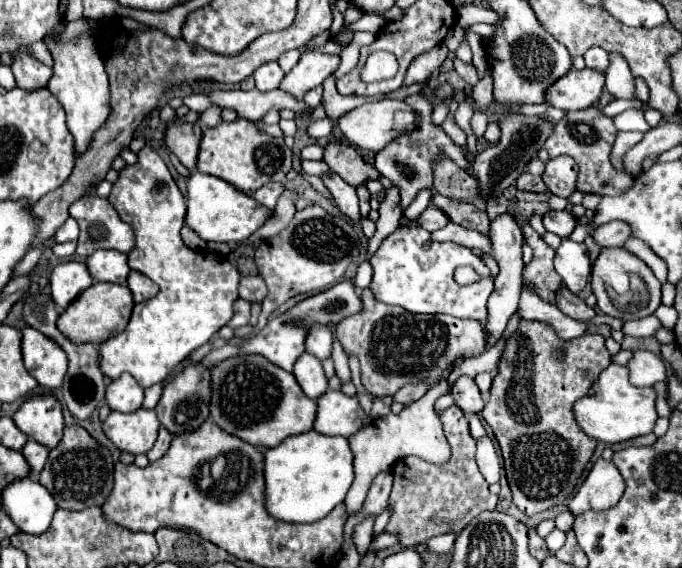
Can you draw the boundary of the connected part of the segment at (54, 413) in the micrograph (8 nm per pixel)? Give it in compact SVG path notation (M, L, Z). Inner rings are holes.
M52 394L32 396L14 412L12 420L32 440L48 448L54 448L62 440L62 406Z

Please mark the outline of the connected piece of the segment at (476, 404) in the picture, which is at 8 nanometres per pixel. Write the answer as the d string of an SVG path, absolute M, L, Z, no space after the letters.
M460 376L460 378L454 382L452 396L454 396L454 402L456 402L466 414L478 414L478 412L484 408L482 394L480 394L480 390L478 390L474 378L470 378L470 376Z

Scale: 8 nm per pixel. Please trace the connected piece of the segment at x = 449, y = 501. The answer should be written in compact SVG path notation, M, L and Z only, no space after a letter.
M454 404L440 414L440 422L444 436L452 448L448 462L434 466L418 456L408 456L392 468L394 488L390 504L394 512L386 526L386 532L400 534L400 544L406 548L418 546L424 540L444 532L458 534L472 518L484 510L494 510L498 502L498 496L488 490L488 482L476 466L476 440L472 440L468 432L468 420L464 418L464 412Z

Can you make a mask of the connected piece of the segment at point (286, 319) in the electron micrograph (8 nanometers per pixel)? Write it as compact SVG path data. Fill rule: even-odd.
M344 280L344 282L336 284L336 286L332 286L330 290L324 290L320 294L316 294L316 296L310 296L310 298L298 302L294 308L286 310L284 314L268 320L264 330L254 340L246 342L242 346L242 350L246 354L262 354L268 362L276 364L282 370L292 372L294 362L304 352L304 332L308 332L308 324L314 324L314 322L338 324L344 316L356 314L358 310L360 310L360 296L356 294L352 280Z

